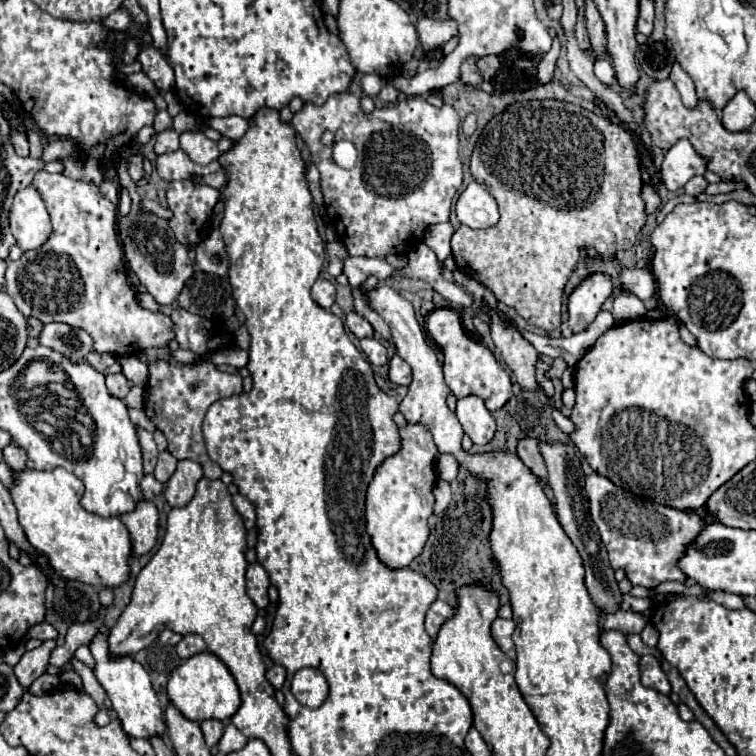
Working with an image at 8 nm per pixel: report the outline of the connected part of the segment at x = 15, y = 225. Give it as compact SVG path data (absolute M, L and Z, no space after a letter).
M34 186L20 190L14 196L14 204L10 210L10 230L16 238L16 244L26 252L40 248L50 232L50 216L40 192Z

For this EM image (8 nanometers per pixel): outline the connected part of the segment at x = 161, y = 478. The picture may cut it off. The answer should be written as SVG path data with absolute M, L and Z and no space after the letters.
M160 452L158 454L158 464L156 464L156 470L154 470L154 476L156 476L156 480L158 482L162 482L162 484L166 484L168 482L168 478L174 474L174 470L176 470L176 458L172 458L172 454L168 454L168 452Z

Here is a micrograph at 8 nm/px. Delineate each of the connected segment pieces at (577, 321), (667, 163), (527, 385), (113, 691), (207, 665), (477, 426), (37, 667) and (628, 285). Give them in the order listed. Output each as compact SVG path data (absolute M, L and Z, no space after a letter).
M592 274L590 278L586 278L570 294L570 302L568 302L570 330L574 334L586 330L590 322L594 322L596 314L600 312L600 306L608 296L612 296L612 282L608 276Z
M678 140L664 156L662 168L660 168L660 180L670 190L676 192L684 188L684 184L698 174L704 174L708 170L708 158L698 154L688 140Z
M496 316L490 318L490 330L502 362L510 368L520 388L526 392L536 392L540 388L536 380L536 362L540 354L536 348L524 340L514 326L504 326L504 322Z
M98 634L90 642L90 652L96 660L94 674L96 674L98 682L102 684L102 688L106 690L106 694L112 702L112 708L116 710L116 714L122 722L124 732L130 738L142 738L142 740L150 740L154 736L164 736L166 724L162 720L162 708L152 690L148 672L138 662L134 662L134 658L110 658L106 636L102 636L102 634Z
M208 650L194 654L172 672L168 680L168 698L188 720L194 722L202 722L208 718L226 722L236 714L236 710L242 704L240 690L236 686L234 676L226 668L226 664Z
M462 398L456 404L456 418L460 420L464 432L472 438L474 444L488 444L496 434L496 422L494 416L486 410L484 402L480 398Z
M44 640L42 646L38 646L38 648L30 650L30 652L24 652L20 662L14 666L18 682L24 688L28 688L40 674L46 672L48 658L50 658L50 652L54 650L54 646L56 646L56 640Z
M622 268L618 272L620 278L620 286L628 292L632 292L634 296L638 296L642 302L646 302L648 298L654 296L656 288L654 288L654 278L650 270L642 270L642 268Z

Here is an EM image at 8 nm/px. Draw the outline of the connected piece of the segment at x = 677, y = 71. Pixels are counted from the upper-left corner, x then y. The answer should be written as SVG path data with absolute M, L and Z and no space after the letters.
M674 62L674 66L672 66L670 80L676 84L676 88L678 88L678 92L680 92L682 100L684 100L684 104L686 104L688 108L696 106L696 102L698 102L698 96L696 96L696 92L694 92L692 78L686 74L686 70L684 70L684 68L682 68L678 62Z

